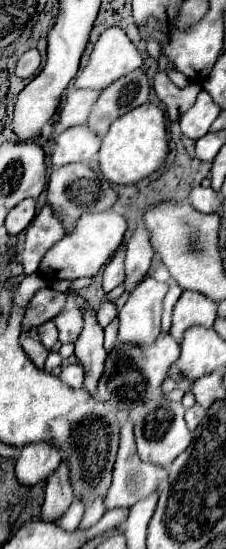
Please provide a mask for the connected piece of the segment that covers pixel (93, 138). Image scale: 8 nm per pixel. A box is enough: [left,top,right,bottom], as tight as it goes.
[51,127,101,165]

